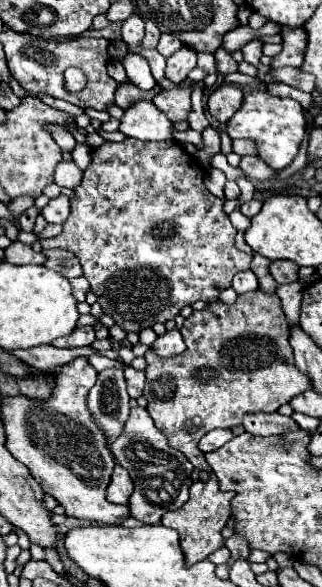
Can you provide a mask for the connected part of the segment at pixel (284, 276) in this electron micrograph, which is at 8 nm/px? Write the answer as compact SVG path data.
M273 260L269 264L269 272L277 280L277 284L295 282L297 280L297 270L299 270L299 266L289 262L289 260Z

